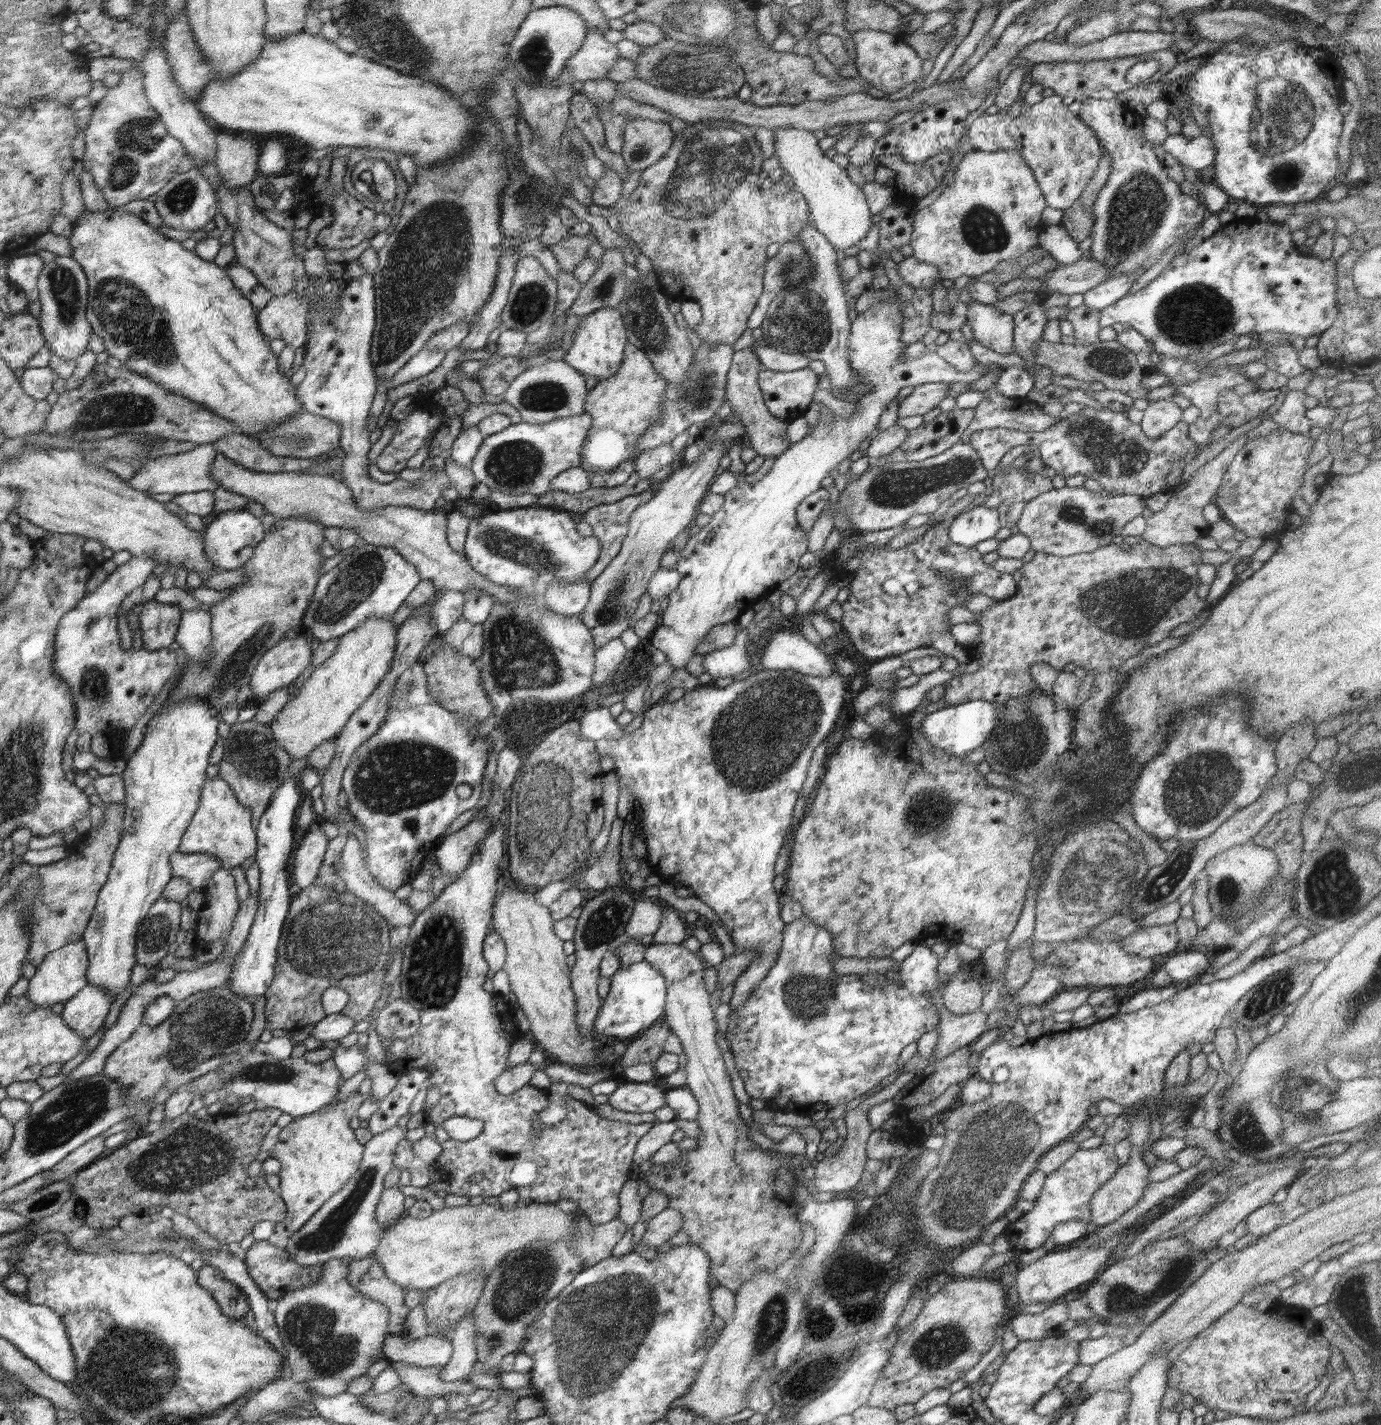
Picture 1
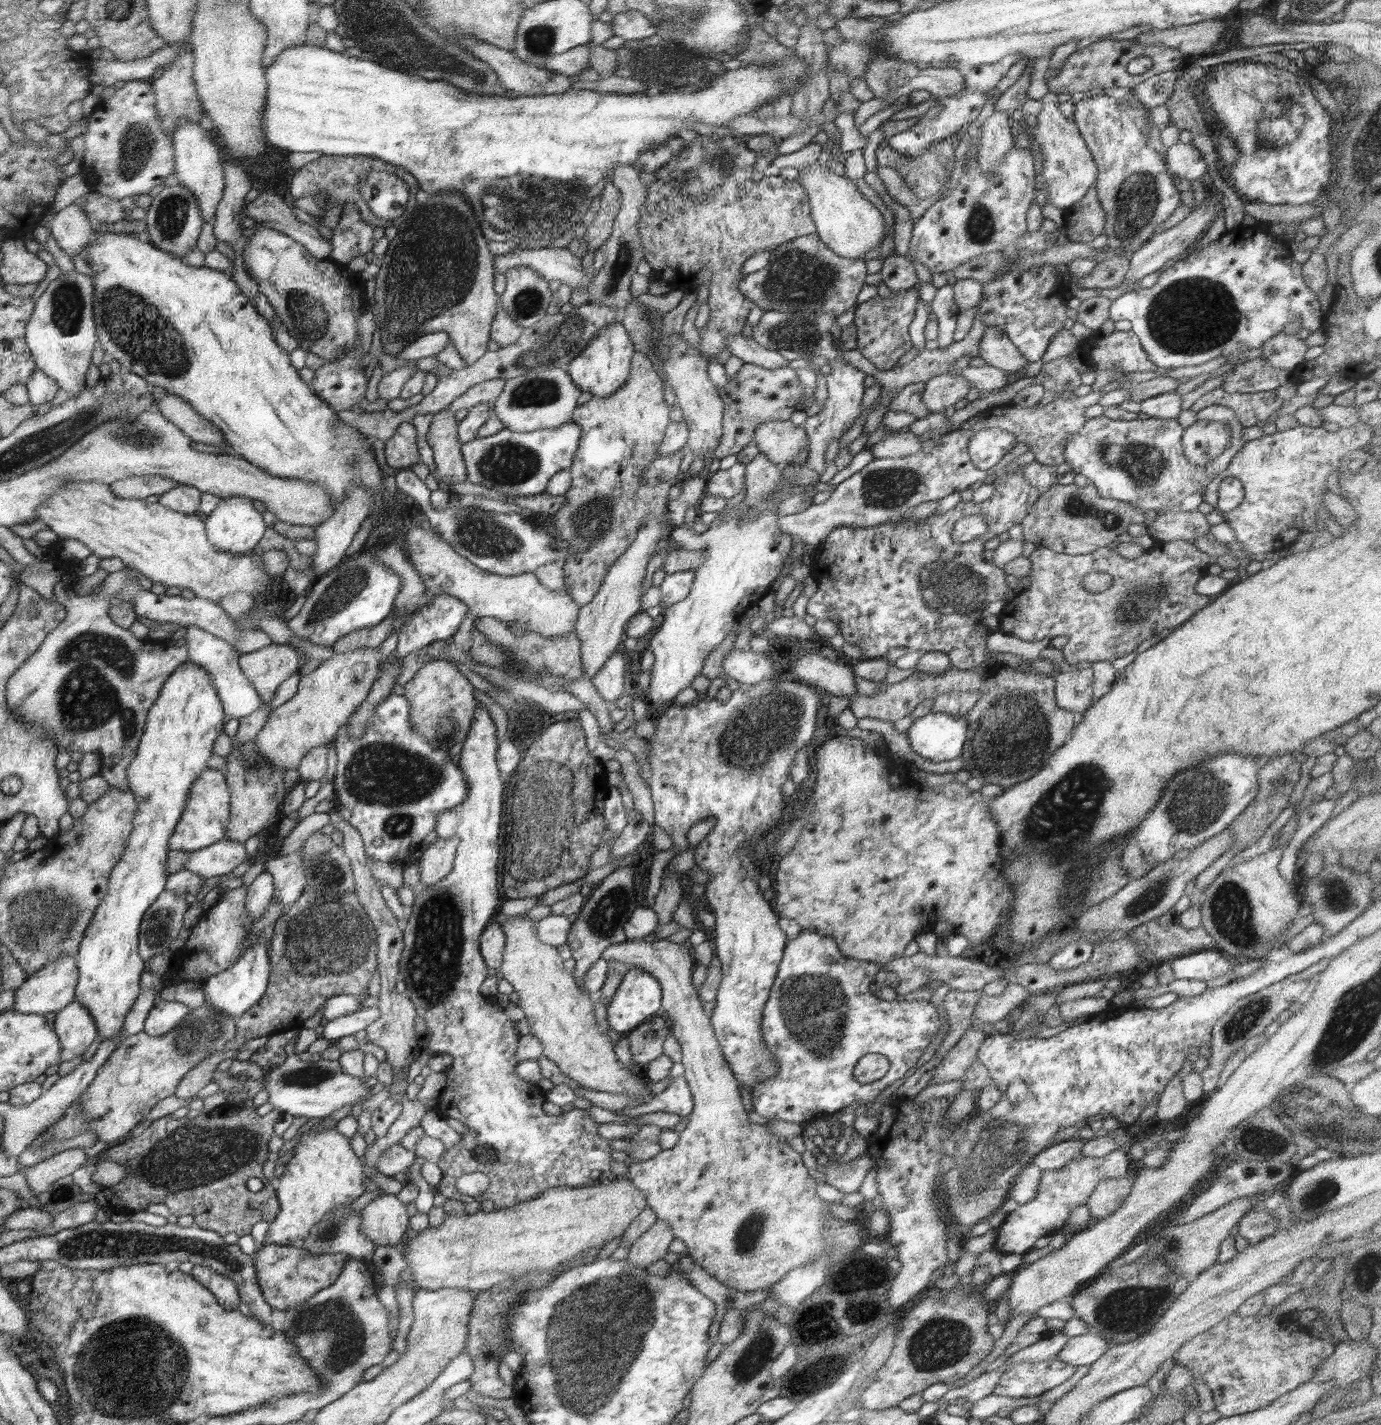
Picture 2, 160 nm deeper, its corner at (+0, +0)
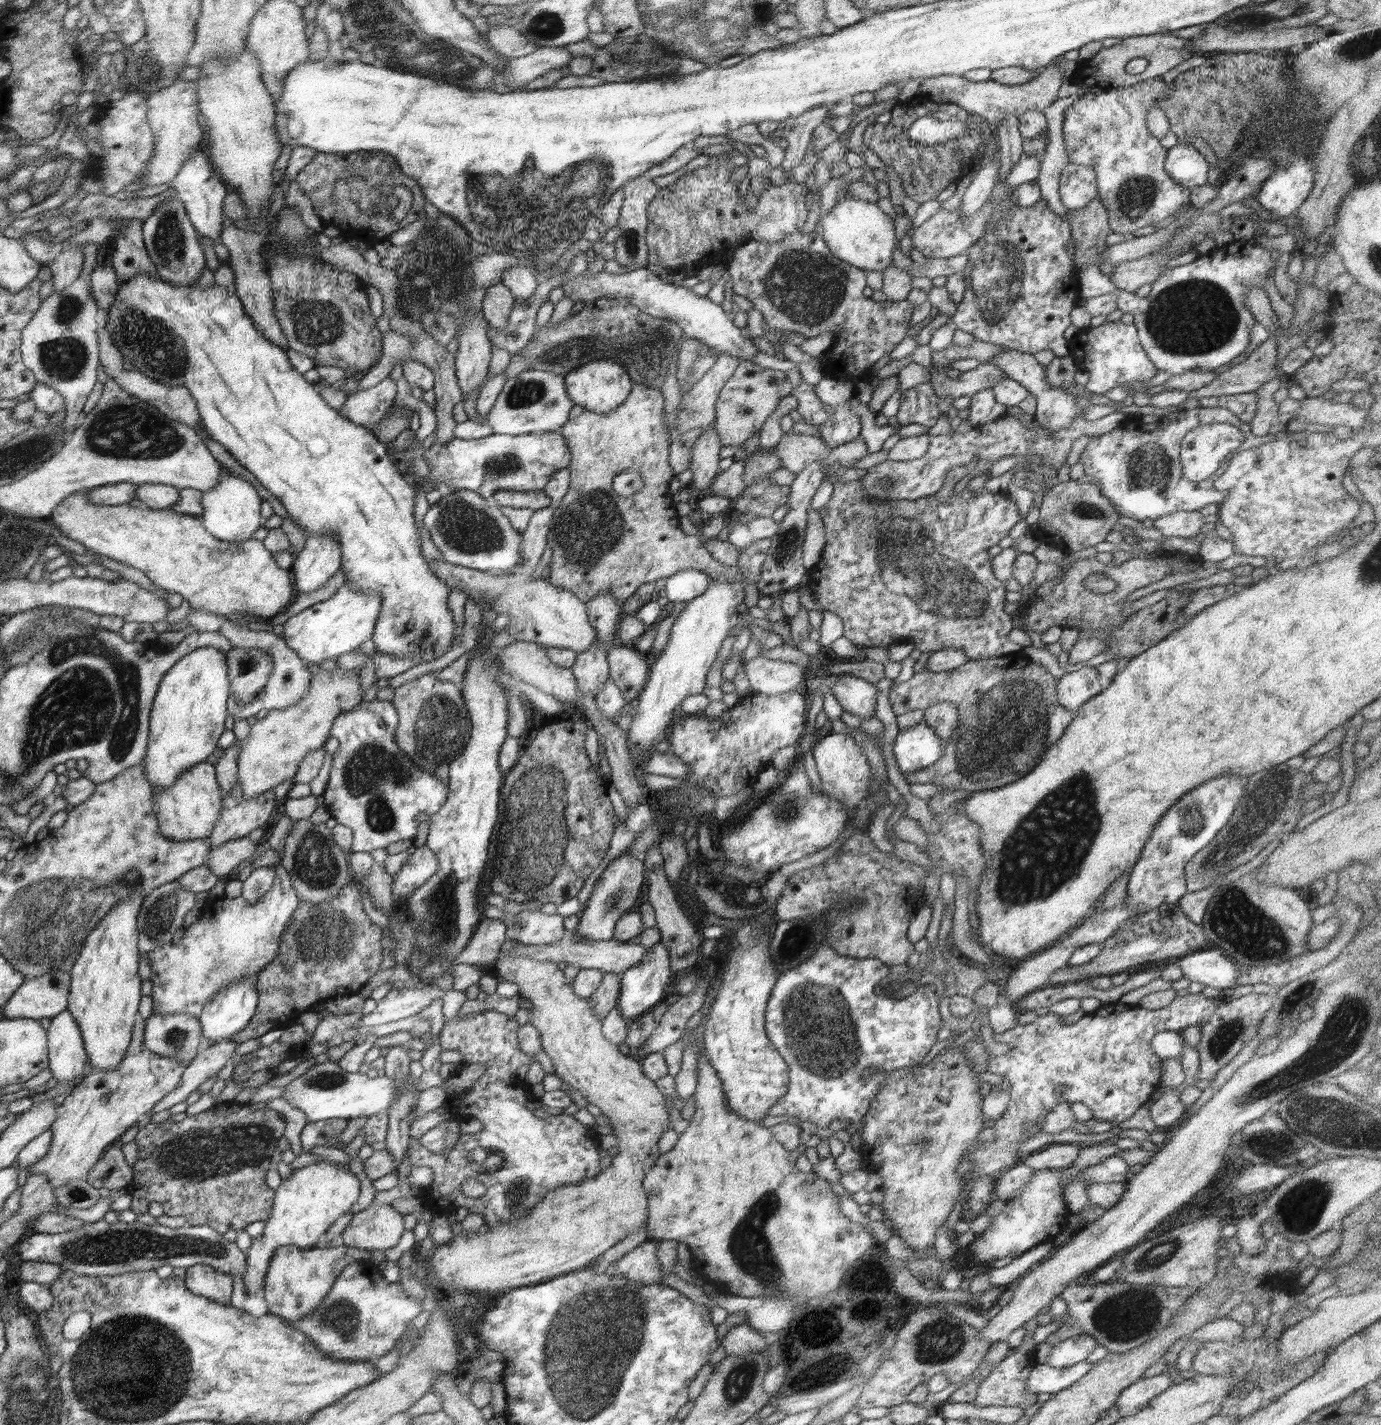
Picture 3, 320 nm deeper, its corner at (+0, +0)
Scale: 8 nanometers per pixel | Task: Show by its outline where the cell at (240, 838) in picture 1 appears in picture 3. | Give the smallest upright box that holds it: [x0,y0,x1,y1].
[152,761,224,841]

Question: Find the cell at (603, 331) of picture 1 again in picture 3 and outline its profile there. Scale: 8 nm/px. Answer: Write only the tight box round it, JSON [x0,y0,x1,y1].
[565,358,634,414]

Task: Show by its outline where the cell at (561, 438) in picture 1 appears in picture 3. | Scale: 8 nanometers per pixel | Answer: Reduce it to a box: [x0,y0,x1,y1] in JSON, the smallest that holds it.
[422,431,570,500]

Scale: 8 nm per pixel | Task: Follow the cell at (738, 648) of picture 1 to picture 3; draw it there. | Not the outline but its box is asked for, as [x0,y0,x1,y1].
[743,654,812,696]

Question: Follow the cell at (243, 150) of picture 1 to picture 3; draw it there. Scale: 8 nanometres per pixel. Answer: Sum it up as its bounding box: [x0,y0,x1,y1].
[219,216,289,352]

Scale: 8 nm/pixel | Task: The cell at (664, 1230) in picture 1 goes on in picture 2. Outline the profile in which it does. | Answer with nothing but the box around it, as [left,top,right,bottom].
[627,1220,675,1269]

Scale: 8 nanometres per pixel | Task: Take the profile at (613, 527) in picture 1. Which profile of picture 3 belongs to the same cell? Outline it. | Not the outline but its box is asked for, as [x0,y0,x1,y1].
[544,382,740,603]

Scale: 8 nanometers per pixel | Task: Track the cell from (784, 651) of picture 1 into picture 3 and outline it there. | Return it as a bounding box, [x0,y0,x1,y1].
[829,674,878,720]

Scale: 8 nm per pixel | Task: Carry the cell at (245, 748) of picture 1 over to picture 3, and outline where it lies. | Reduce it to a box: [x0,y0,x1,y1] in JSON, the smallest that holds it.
[206,784,276,848]

